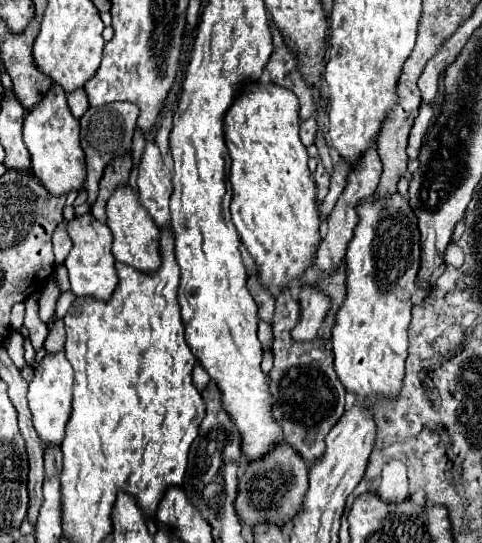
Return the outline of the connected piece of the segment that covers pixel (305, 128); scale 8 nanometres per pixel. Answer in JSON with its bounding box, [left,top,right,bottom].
[301,117,317,147]

